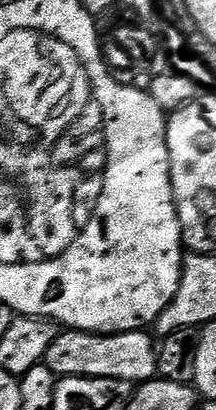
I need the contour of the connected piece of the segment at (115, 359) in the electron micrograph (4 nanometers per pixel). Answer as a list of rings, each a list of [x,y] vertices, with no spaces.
[[[83,330],[61,332],[50,344],[43,365],[60,378],[113,378],[133,384],[153,381],[157,377],[157,343],[144,330],[128,330],[124,334],[86,334]]]

